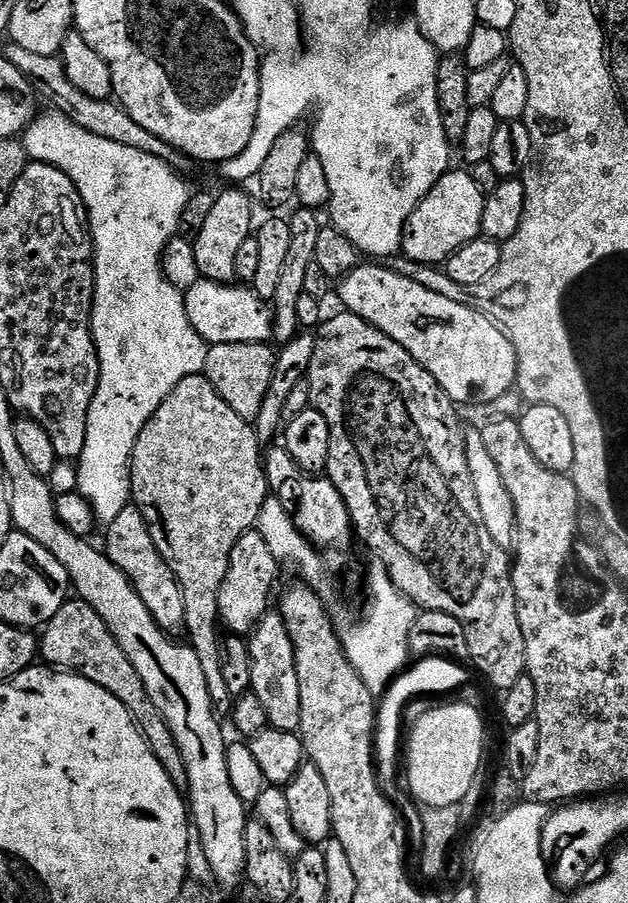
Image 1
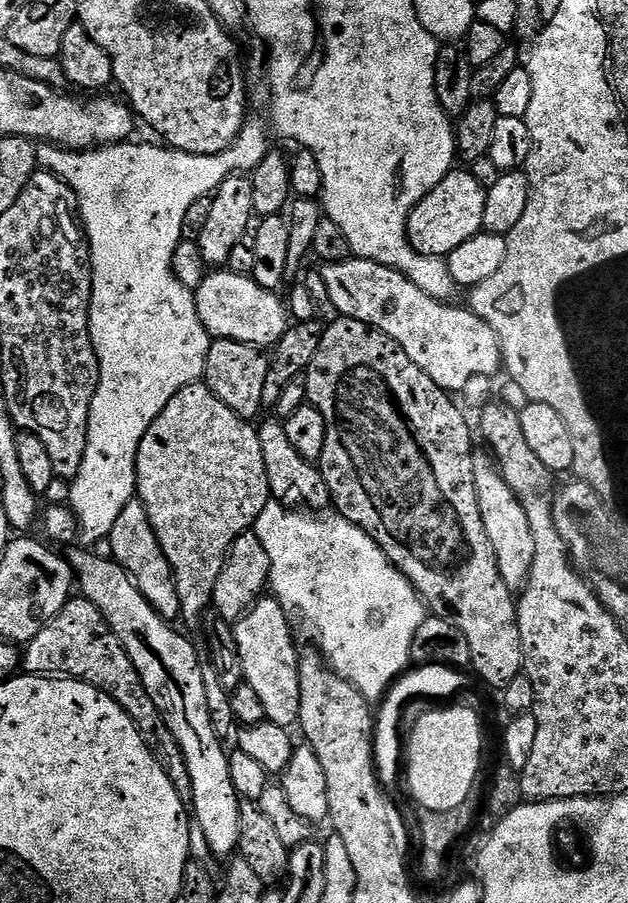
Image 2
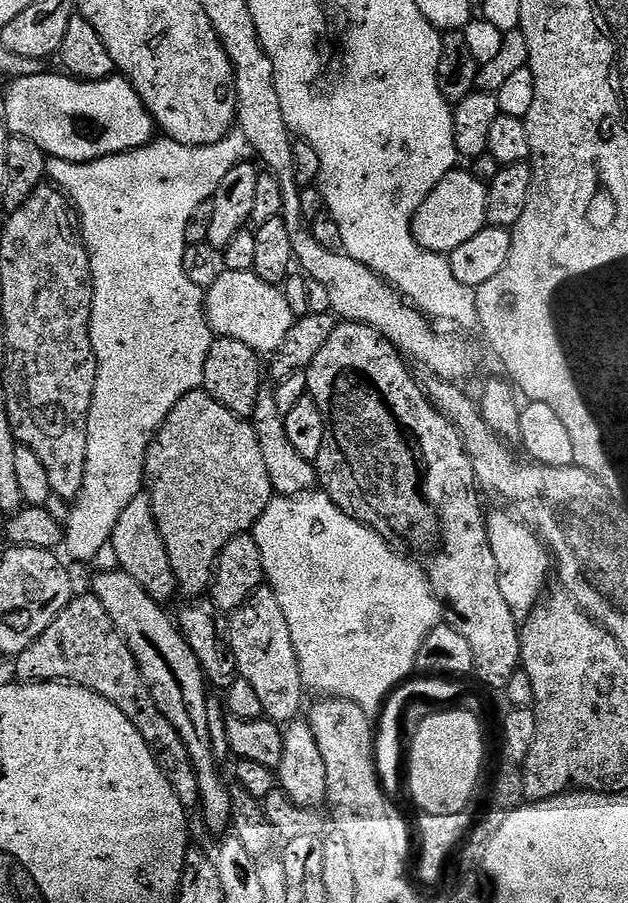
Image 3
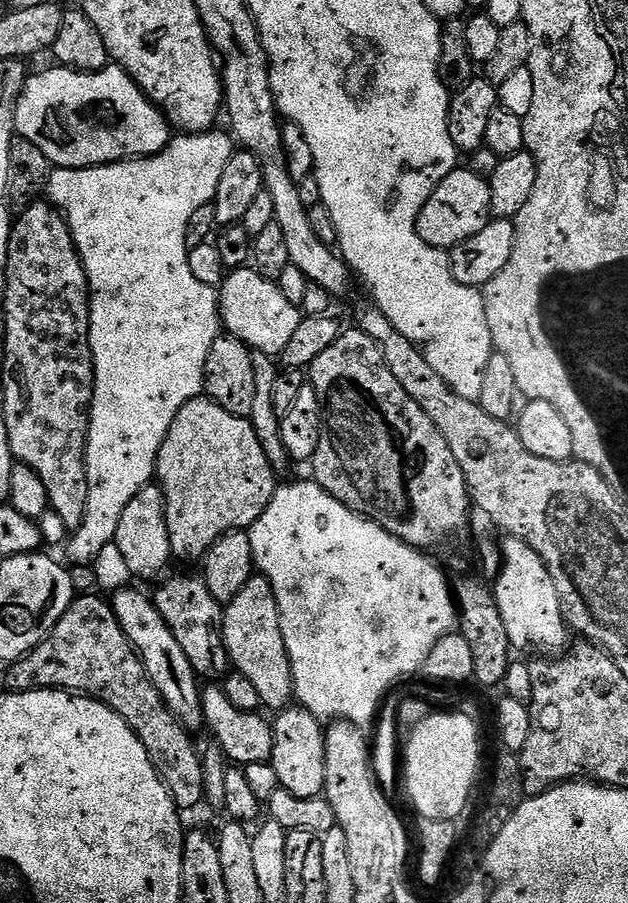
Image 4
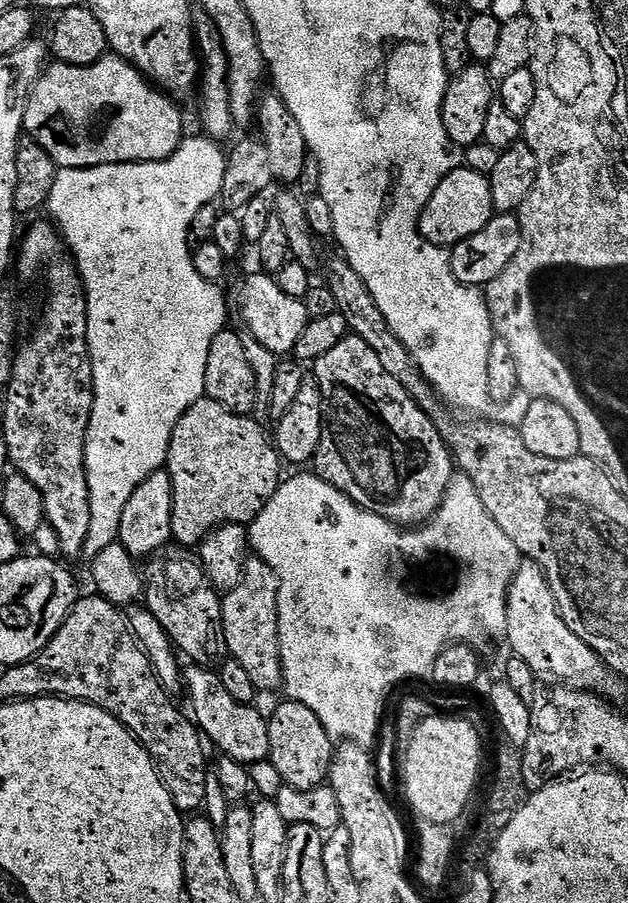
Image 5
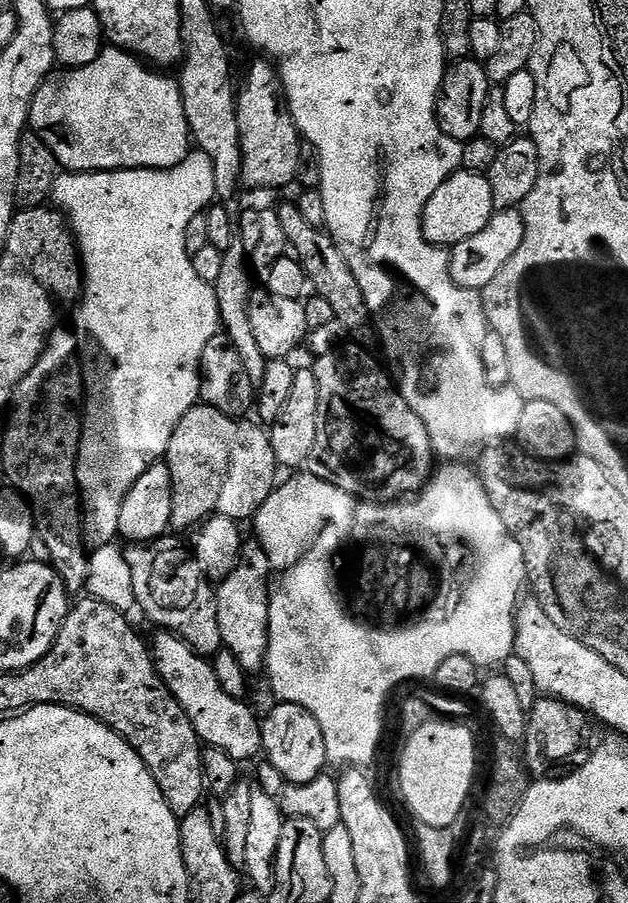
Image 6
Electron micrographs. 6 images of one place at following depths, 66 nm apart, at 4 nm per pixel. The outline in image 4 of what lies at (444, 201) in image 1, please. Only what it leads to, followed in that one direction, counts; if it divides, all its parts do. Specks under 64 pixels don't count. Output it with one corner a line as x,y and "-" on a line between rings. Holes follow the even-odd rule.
457,167
451,172
430,194
426,206
418,214
416,232
426,242
435,248
451,250
466,242
466,238
474,238
482,226
493,219
492,207
490,206
490,194
492,193
491,183
485,177
468,171
467,167

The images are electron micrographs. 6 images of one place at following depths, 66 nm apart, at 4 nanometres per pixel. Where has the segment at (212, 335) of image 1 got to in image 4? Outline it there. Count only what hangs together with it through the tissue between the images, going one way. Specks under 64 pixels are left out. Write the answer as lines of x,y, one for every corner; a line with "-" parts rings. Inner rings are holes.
252,266
229,271
218,289
218,299
223,331
273,358
279,357
288,345
302,319
301,309
286,299
279,283
258,274

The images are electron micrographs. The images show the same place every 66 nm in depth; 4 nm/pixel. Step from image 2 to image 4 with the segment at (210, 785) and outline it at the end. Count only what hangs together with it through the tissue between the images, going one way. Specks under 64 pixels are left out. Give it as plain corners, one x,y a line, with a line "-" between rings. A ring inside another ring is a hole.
125,586
119,592
113,592
110,596
110,603
126,638
136,648
136,653
140,656
148,676
154,682
158,694
166,702
166,706
182,722
189,732
199,733
199,728
205,727
204,711
200,697
202,695
202,684
196,675
194,666
190,666
190,658
186,658
186,653
182,651
182,646
178,646
178,638
166,626
162,614
158,614
155,599
151,595
143,596
138,589
133,586

